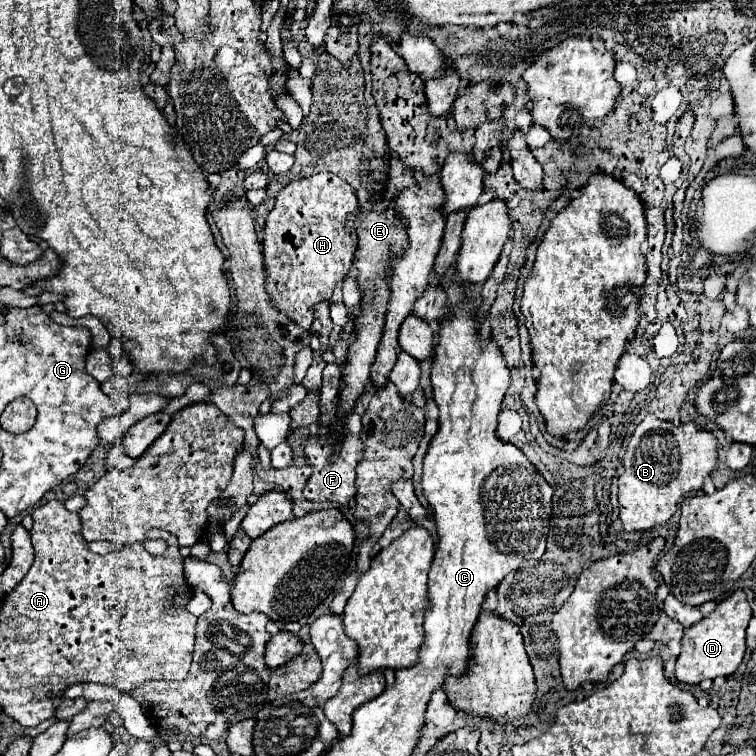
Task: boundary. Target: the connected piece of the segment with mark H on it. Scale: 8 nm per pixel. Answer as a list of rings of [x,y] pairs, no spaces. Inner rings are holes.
[[[320,172],[320,174],[286,184],[276,198],[274,210],[266,216],[266,228],[264,228],[264,234],[266,234],[264,236],[264,264],[268,272],[266,290],[272,302],[282,310],[282,314],[292,318],[304,330],[310,330],[314,322],[314,306],[320,300],[328,300],[332,296],[336,282],[344,280],[352,266],[356,240],[348,232],[346,222],[348,222],[348,214],[354,210],[358,210],[358,198],[352,186],[336,174]]]

